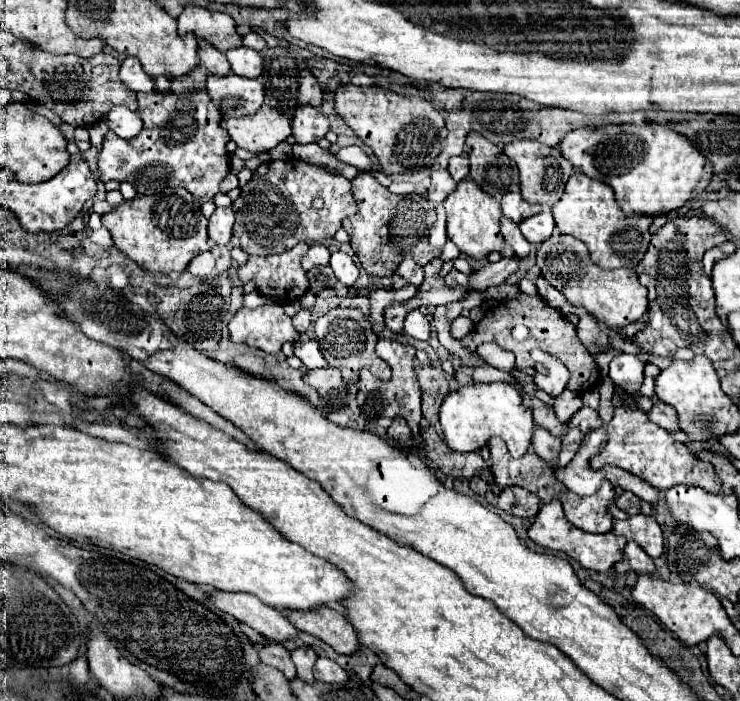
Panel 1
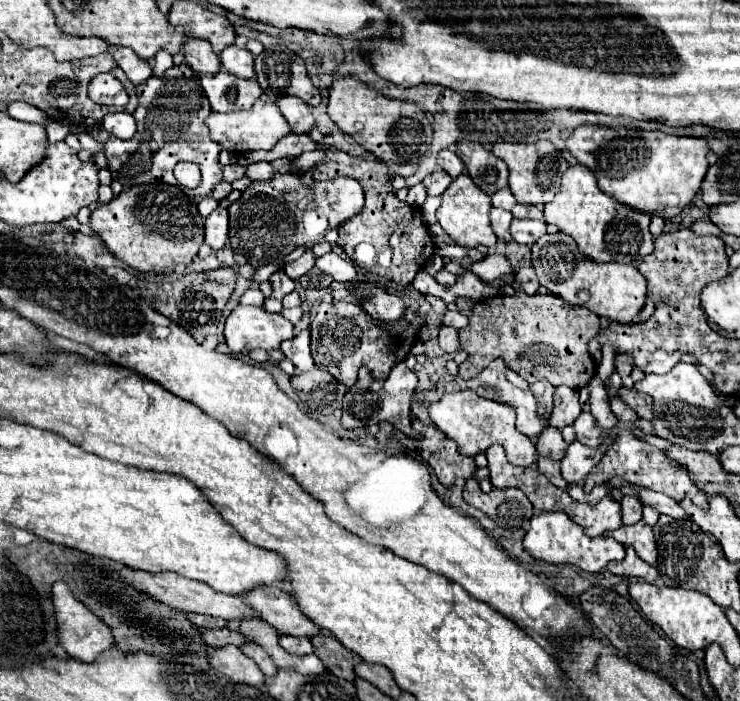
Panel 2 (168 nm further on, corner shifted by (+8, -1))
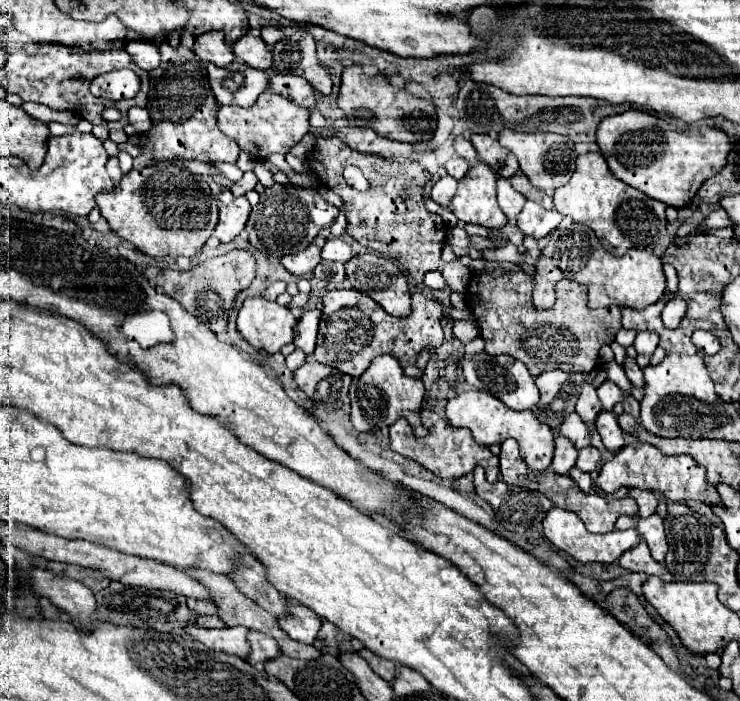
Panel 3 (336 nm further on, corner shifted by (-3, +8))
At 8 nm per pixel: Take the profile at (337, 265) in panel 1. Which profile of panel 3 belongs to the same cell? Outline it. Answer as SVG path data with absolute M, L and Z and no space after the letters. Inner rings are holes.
M340 237L328 239L328 241L326 241L326 245L322 247L322 259L326 259L326 261L340 261L340 263L348 263L352 257L354 257L352 247L350 247L344 239L340 239Z

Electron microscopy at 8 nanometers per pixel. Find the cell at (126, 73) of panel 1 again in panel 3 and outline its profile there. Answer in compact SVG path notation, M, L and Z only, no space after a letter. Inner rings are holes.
M132 39L132 41L126 41L124 49L130 53L132 61L144 71L152 71L160 67L160 53L154 43L148 43L144 39Z

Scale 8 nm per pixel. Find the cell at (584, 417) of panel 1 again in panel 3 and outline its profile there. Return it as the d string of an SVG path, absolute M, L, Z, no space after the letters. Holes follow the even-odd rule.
M602 411L598 417L596 417L596 429L604 441L604 445L614 453L618 451L620 447L626 445L626 439L622 437L622 429L616 421L616 415L612 411Z

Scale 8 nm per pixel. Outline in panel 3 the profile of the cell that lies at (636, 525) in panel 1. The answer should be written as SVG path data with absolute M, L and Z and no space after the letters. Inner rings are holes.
M650 515L646 519L638 519L636 523L636 529L640 533L640 539L648 543L650 547L650 553L656 561L664 561L664 555L668 551L668 545L666 545L666 537L664 537L664 525L662 525L662 517L660 515Z

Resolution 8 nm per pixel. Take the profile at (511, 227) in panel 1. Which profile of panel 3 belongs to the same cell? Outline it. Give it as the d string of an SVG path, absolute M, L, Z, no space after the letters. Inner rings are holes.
M498 177L498 205L510 221L514 221L520 215L524 203L526 203L526 199L518 191L512 191L512 187L506 179Z

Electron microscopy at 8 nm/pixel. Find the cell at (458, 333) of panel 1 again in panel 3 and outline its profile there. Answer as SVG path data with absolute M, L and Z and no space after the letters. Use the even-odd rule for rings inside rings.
M454 321L454 337L466 345L478 337L478 327L470 321Z

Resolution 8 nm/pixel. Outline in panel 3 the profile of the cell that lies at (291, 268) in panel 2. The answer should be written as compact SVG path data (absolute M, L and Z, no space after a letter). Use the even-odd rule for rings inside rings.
M310 245L308 249L294 253L294 255L286 255L282 257L282 265L294 273L294 275L304 275L314 271L314 267L320 263L320 247L318 245Z

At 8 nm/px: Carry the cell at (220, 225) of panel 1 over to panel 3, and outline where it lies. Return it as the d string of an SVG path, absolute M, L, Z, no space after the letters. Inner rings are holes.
M244 197L234 199L230 205L222 205L220 207L220 219L218 219L218 225L214 229L214 235L222 243L230 243L244 229L248 215L250 215L250 203Z

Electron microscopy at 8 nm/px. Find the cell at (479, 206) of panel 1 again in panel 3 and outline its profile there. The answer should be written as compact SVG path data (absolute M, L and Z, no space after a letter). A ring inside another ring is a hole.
M486 163L474 165L466 173L466 177L458 181L458 191L450 203L450 209L464 223L476 223L486 229L502 229L508 225L506 215L502 213L502 209L496 203L496 175Z

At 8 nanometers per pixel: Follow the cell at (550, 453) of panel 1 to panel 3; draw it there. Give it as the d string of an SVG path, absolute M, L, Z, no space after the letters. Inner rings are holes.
M570 413L564 417L564 423L560 425L560 431L558 435L570 439L574 443L576 449L582 449L586 445L590 445L590 433L588 433L588 427L586 423L576 415L576 413Z

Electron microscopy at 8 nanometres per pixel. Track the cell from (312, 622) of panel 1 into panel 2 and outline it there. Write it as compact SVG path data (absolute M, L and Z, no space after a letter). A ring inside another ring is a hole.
M257 586L241 598L261 616L261 620L269 622L281 634L303 638L319 634L319 628L313 622L309 622L307 616L301 614L301 610L293 604L291 596L279 586Z

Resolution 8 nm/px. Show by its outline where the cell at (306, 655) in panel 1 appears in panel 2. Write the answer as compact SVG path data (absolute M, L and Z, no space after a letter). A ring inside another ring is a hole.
M281 636L279 644L291 654L311 654L313 646L309 638L295 638L295 636Z

